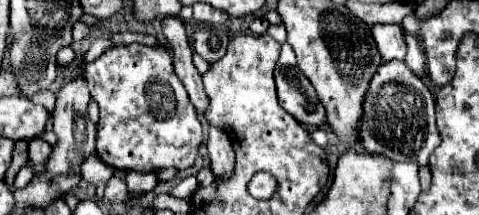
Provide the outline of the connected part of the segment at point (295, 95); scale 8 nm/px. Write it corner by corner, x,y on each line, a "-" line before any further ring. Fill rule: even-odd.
287,42
281,44
281,54
275,66
275,82
279,102
291,116
307,126
327,124
325,108
319,102
309,78
297,68
295,52

